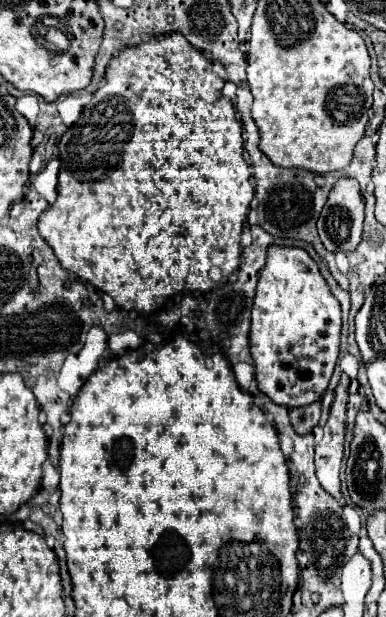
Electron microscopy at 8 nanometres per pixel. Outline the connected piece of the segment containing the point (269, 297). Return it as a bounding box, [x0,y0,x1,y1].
[250,246,340,408]

